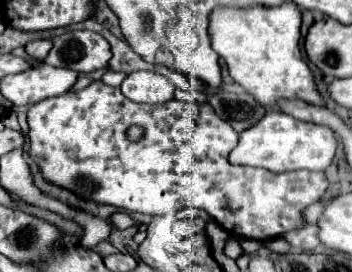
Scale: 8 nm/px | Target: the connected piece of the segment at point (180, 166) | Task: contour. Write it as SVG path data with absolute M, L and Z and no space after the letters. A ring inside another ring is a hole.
M100 80L78 92L68 92L30 106L28 126L28 154L42 170L44 180L50 184L66 188L76 196L96 204L110 204L150 216L176 214L182 208L198 208L208 212L222 228L226 228L226 232L234 236L256 238L260 242L304 226L302 210L308 204L318 202L328 188L324 172L298 170L272 174L264 168L232 166L228 162L228 154L238 144L238 132L218 118L210 104L188 104L180 100L168 100L166 104L154 106L136 104L122 96L118 88L106 86ZM130 126L144 128L140 140L128 140L126 130Z

